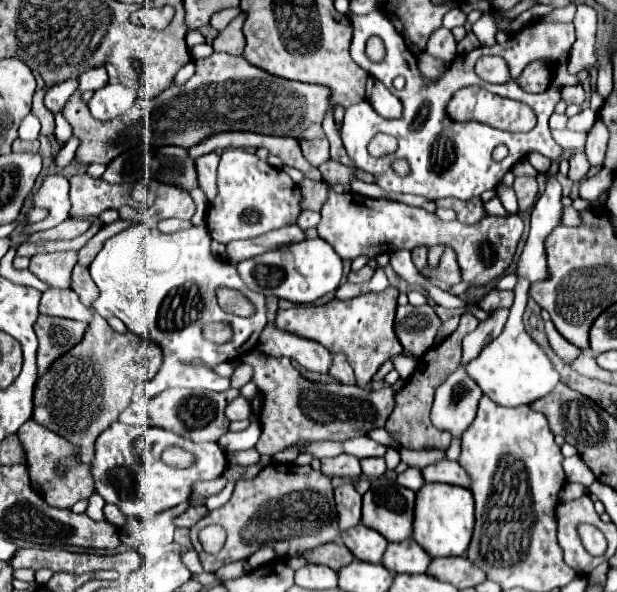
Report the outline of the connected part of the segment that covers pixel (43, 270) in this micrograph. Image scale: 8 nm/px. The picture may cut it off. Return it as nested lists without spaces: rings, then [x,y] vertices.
[[[77,252],[37,254],[31,256],[29,270],[49,288],[71,288],[71,272],[77,262]]]

